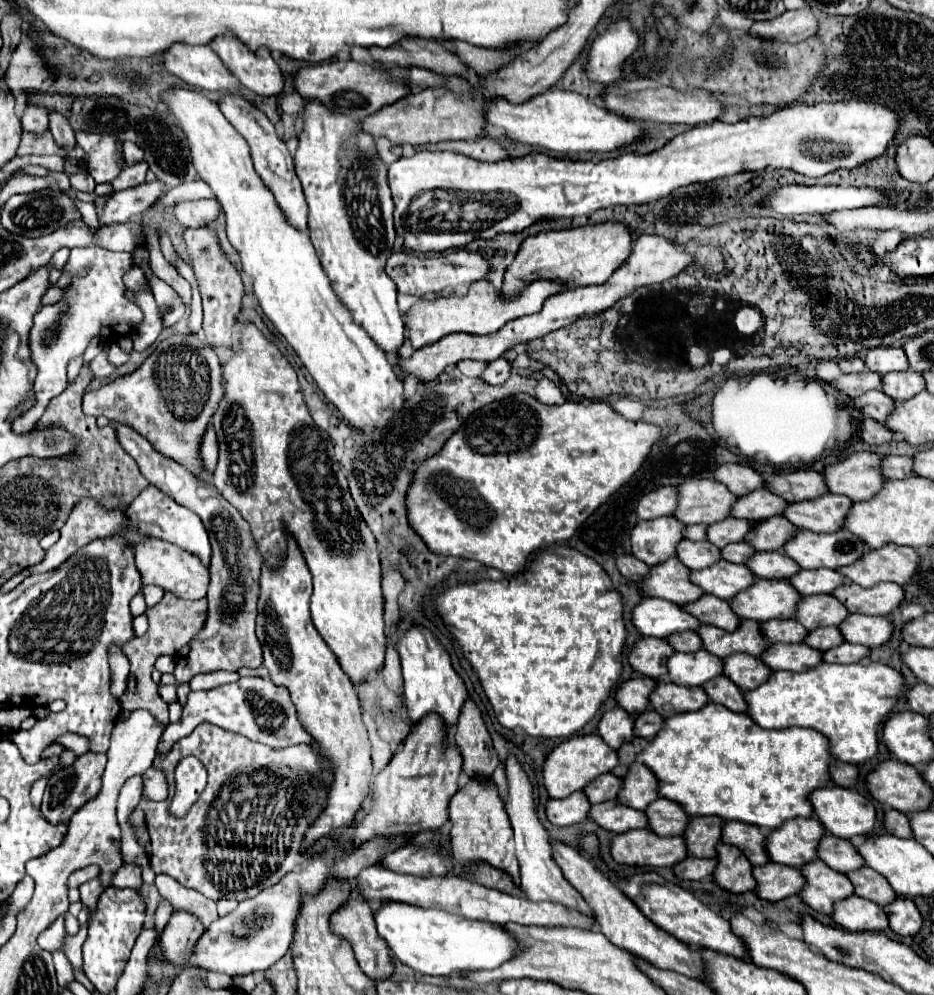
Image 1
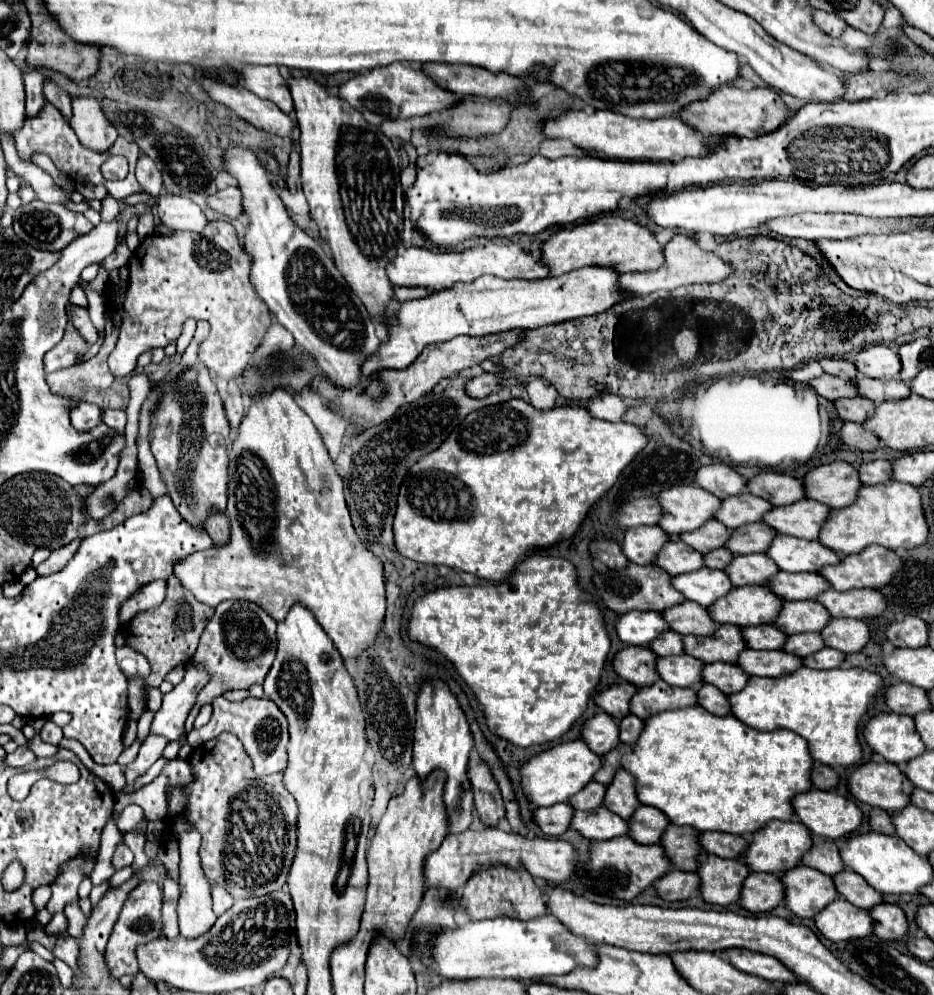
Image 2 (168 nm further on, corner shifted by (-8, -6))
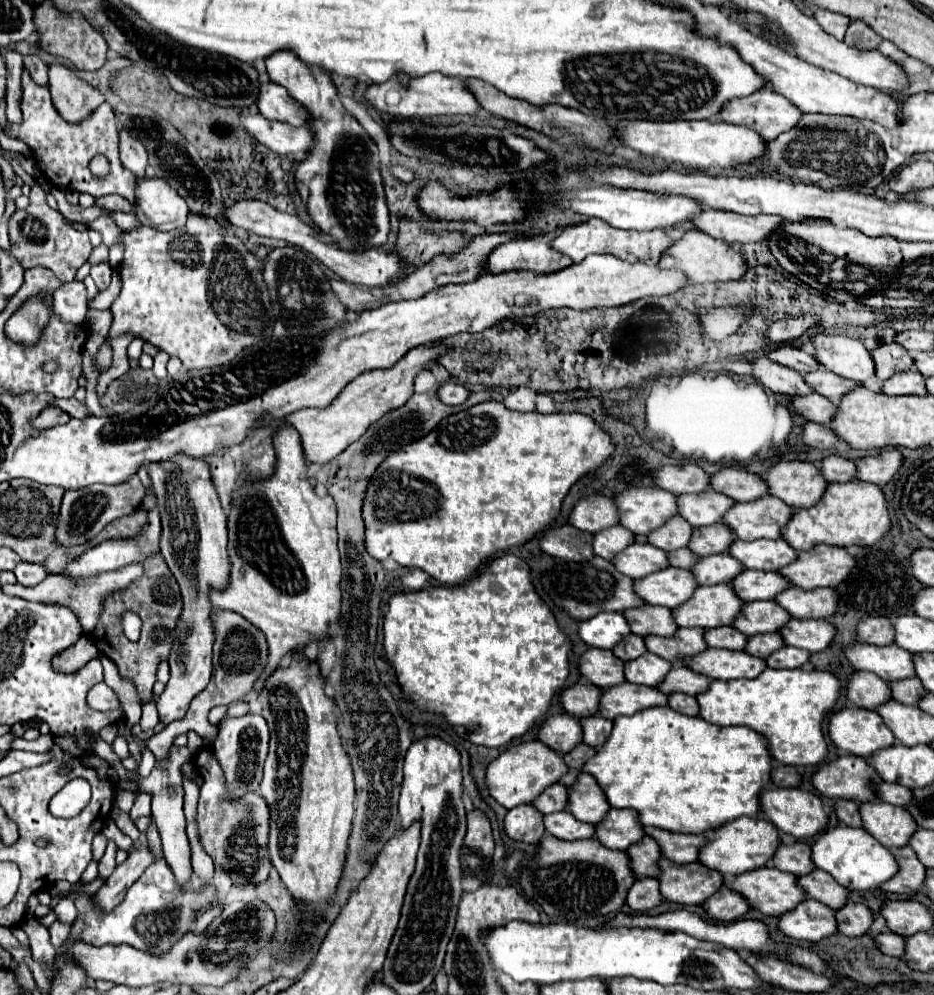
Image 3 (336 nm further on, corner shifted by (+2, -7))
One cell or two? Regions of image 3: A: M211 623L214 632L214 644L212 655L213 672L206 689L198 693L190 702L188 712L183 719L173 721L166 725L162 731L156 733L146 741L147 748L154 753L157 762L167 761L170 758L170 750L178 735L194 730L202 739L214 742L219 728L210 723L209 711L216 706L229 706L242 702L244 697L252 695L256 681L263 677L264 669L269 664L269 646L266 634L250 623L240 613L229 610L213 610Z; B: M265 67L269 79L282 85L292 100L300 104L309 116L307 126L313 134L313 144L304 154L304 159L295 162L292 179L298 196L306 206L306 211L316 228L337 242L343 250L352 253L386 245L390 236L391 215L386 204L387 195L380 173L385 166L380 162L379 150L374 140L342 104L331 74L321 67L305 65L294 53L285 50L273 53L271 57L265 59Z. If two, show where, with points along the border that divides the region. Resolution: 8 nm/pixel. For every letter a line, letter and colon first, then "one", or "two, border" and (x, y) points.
A: one
B: one

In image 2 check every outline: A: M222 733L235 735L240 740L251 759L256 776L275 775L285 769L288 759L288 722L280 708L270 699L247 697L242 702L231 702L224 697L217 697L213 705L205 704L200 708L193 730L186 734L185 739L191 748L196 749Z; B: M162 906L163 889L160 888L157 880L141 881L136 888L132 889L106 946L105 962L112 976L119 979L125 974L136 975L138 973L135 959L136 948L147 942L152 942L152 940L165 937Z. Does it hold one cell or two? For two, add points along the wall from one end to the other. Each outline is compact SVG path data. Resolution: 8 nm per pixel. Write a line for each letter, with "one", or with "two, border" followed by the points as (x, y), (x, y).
A: two, border (213, 705), (210, 719), (201, 727), (193, 729)
B: one

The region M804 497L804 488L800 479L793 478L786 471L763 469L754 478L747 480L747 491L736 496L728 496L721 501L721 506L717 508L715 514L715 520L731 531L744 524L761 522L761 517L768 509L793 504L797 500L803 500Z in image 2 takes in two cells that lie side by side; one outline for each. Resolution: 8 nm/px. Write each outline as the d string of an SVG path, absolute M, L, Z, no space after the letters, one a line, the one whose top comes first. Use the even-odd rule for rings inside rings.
M763 469L747 480L747 492L768 500L773 507L793 504L805 497L800 479L793 478L786 471L771 469Z
M747 491L728 496L717 508L715 520L730 531L741 525L761 522L761 517L773 506L768 500L749 494Z

